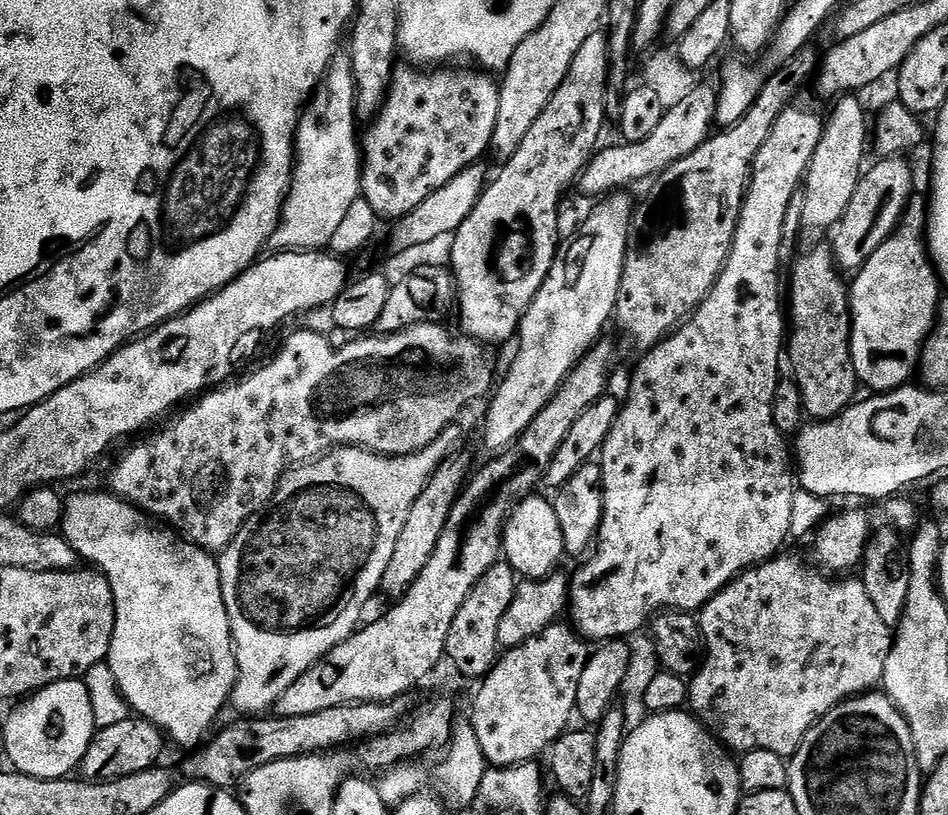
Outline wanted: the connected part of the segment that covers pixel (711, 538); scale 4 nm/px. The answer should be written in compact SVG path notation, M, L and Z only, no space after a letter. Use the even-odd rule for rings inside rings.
M789 106L774 122L770 130L770 138L762 142L762 150L758 150L754 158L752 179L748 181L748 190L738 218L732 249L715 286L710 290L708 297L697 306L696 311L672 335L667 336L641 355L644 357L641 358L640 365L632 376L632 385L628 388L628 401L626 399L623 401L618 418L606 442L600 447L598 463L604 487L604 513L600 519L600 530L596 533L594 551L583 561L585 564L570 576L570 616L572 612L570 620L585 641L624 640L635 632L642 631L643 628L645 631L653 617L665 610L699 613L704 604L710 602L710 598L717 596L731 580L736 580L748 569L756 568L759 564L765 564L767 560L771 560L792 536L790 513L794 507L794 494L798 491L798 480L794 475L794 460L790 455L789 445L788 448L784 445L785 433L780 432L778 426L774 426L772 413L776 386L782 379L780 356L782 360L782 353L786 348L786 316L785 313L784 316L780 313L782 288L780 292L780 278L777 272L782 268L780 246L782 222L786 222L786 209L790 207L792 200L797 199L804 182L804 175L808 173L810 158L814 158L814 150L818 150L818 142L824 133L822 116L811 112L808 108L796 107Z

